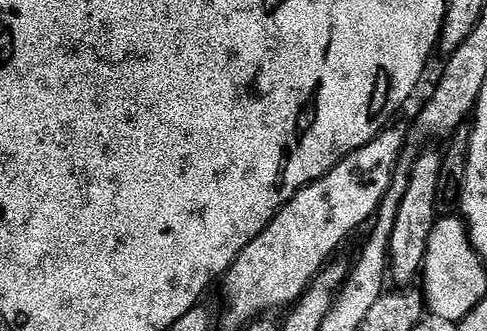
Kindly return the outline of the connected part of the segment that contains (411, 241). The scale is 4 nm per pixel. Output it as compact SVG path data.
M425 150L410 167L407 192L403 194L403 204L399 206L399 216L395 218L395 228L391 232L389 245L389 278L398 287L409 288L422 277L427 256L427 244L431 240L431 228L435 228L439 217L437 197L440 192L440 174L443 172L442 151Z

